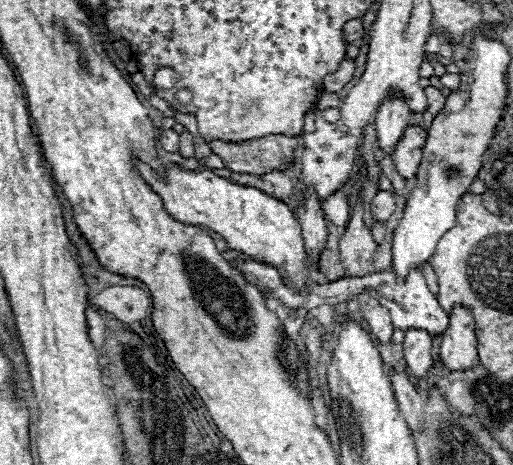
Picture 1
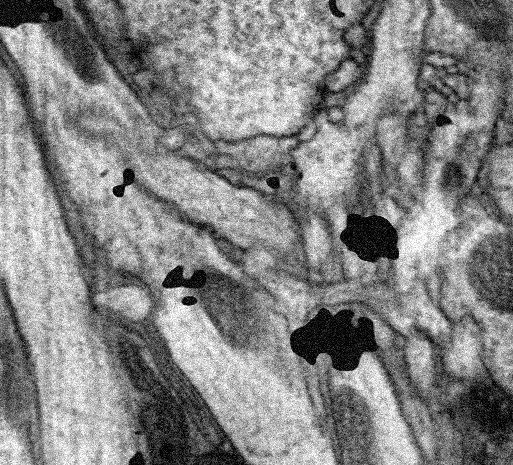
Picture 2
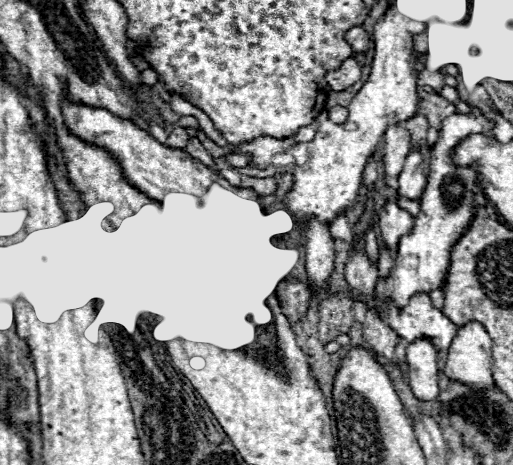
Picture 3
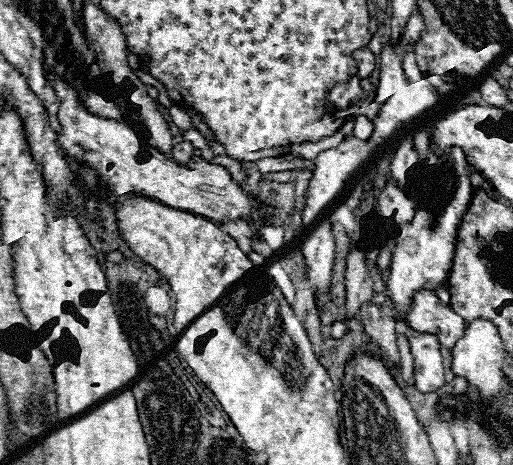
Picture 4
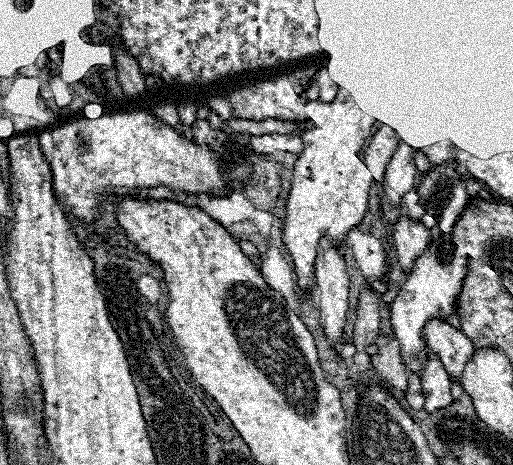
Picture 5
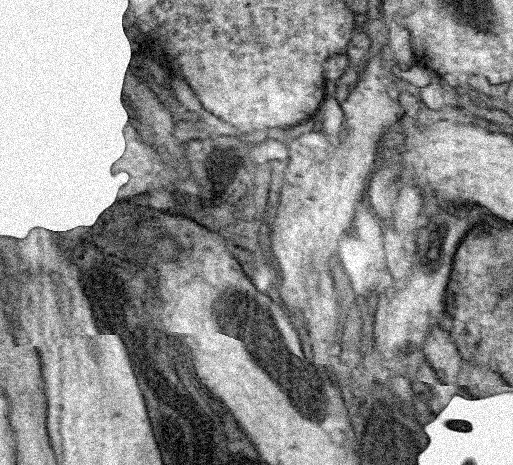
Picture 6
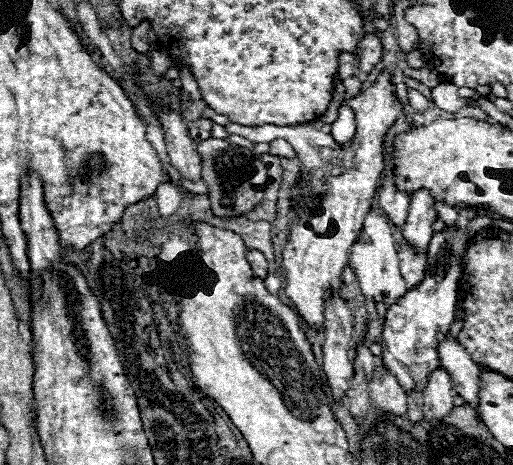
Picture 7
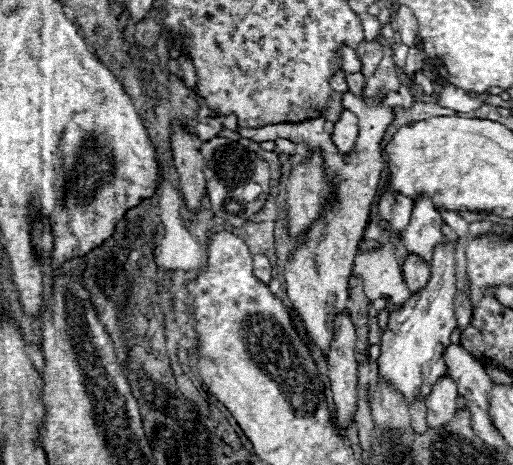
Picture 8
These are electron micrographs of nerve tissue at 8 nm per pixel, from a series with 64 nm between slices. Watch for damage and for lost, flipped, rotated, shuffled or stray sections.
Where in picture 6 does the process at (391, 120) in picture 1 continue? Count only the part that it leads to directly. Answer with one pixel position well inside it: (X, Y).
(384, 189)

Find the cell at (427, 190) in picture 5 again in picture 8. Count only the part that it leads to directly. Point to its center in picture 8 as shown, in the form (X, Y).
(412, 360)

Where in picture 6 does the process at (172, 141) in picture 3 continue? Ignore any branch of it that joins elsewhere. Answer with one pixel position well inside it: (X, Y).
(185, 131)

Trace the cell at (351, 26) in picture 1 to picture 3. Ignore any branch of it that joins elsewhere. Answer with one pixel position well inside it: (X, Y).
(357, 37)

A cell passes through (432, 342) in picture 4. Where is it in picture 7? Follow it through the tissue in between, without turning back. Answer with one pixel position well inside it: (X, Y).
(439, 397)

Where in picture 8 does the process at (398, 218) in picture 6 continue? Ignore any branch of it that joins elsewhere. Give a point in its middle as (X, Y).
(425, 233)

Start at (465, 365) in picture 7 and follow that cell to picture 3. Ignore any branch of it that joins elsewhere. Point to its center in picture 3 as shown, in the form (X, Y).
(419, 320)

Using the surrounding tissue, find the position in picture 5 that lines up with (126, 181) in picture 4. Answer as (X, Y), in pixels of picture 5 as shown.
(131, 158)

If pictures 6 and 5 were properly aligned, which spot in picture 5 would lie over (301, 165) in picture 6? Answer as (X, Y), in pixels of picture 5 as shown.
(314, 158)

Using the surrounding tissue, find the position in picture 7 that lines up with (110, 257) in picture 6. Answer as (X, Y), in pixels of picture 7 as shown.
(119, 257)

